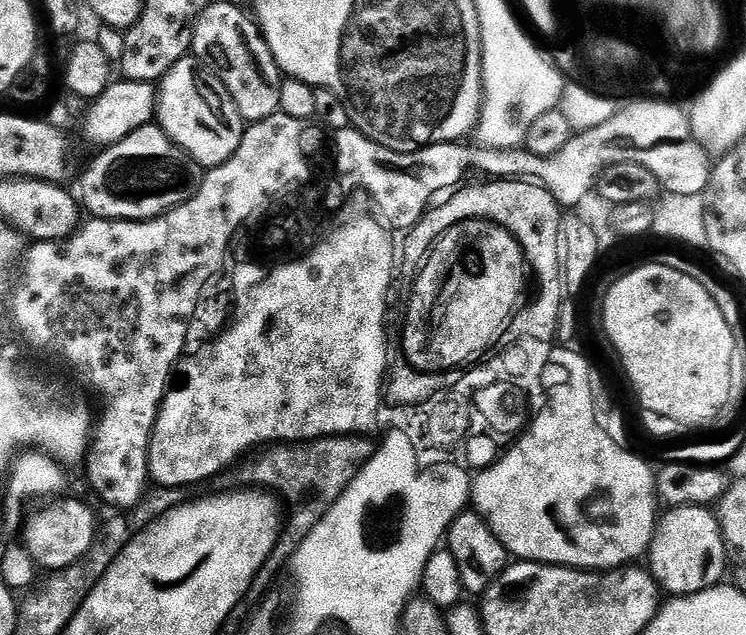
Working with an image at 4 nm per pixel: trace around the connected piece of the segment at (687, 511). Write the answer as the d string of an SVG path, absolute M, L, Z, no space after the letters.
M683 504L680 507L669 507L668 513L661 515L653 536L652 547L646 554L647 567L665 593L677 596L693 596L707 588L715 588L721 583L724 571L728 568L730 549L724 543L724 531L720 528L720 521L715 511L695 504Z

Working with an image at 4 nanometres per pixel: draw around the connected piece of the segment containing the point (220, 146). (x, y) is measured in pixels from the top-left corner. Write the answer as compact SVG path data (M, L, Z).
M192 54L177 62L159 85L158 123L205 169L226 163L238 150L246 129L246 122L220 77Z

